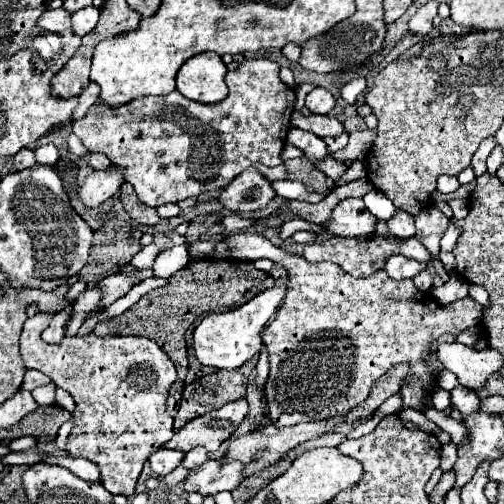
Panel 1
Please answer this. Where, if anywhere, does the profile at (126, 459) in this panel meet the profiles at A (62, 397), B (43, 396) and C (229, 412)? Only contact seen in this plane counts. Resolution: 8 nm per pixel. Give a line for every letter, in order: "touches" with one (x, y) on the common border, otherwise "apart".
A: touches (70, 396)
B: touches (54, 382)
C: touches (168, 439)

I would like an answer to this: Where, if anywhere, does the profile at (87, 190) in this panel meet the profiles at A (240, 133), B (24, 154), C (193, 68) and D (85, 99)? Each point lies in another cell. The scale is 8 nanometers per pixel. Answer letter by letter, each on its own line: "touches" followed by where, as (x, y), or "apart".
A: touches (124, 169)
B: apart
C: apart
D: apart

